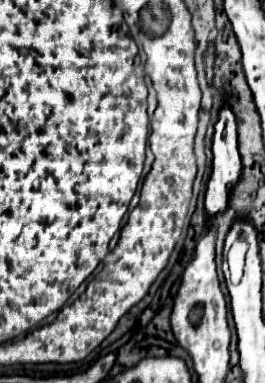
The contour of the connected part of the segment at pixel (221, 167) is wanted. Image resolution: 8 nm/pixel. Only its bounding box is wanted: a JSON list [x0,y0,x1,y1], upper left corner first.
[205,105,243,223]

